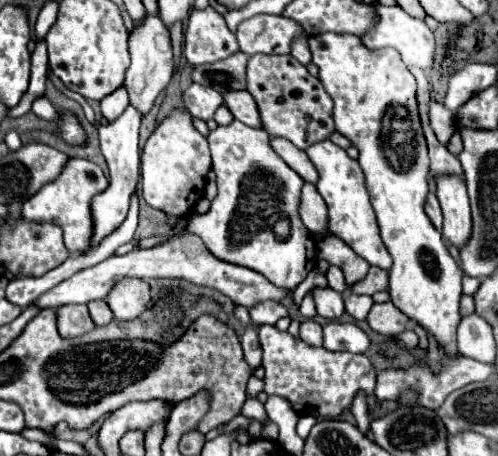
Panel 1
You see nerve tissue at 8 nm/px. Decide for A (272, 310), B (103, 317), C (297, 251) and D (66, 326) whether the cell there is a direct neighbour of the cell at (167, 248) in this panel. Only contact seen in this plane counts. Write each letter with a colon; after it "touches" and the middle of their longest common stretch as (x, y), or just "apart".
A: touches (264, 302)
B: touches (96, 300)
C: touches (235, 263)
D: touches (72, 303)

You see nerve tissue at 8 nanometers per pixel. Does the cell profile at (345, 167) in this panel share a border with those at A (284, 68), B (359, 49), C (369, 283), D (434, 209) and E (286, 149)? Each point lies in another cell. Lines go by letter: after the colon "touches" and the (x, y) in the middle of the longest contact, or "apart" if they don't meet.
A: touches (316, 143)
B: touches (374, 214)
C: touches (379, 267)
D: apart
E: touches (314, 166)

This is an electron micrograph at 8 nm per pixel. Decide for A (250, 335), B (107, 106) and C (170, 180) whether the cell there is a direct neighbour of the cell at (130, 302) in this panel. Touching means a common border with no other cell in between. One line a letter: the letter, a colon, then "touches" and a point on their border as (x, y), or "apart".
A: apart
B: apart
C: apart

